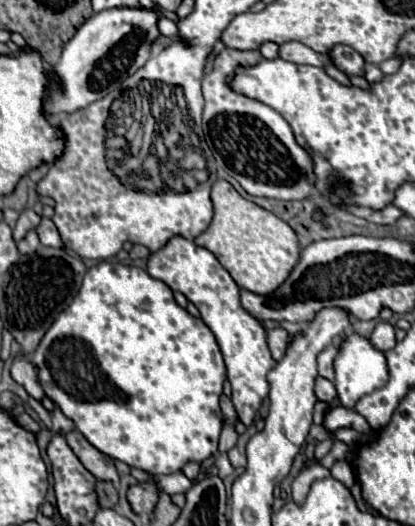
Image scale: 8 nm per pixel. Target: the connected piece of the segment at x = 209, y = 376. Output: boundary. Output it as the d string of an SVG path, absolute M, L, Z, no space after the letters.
M101 262L87 270L83 278L83 286L69 308L65 308L57 320L51 324L51 328L45 332L43 340L39 342L29 358L29 362L37 368L37 380L45 392L47 398L53 400L61 408L61 412L73 420L75 428L95 446L99 452L107 454L113 460L121 460L129 464L131 468L141 468L151 474L175 474L181 472L187 462L203 462L205 458L213 456L217 452L217 440L221 432L221 410L219 410L219 398L223 394L223 382L227 378L227 368L223 362L221 348L213 336L213 332L207 328L207 324L201 318L191 316L185 308L181 308L175 298L173 290L153 276L149 276L147 270L137 266L125 266L121 262Z

